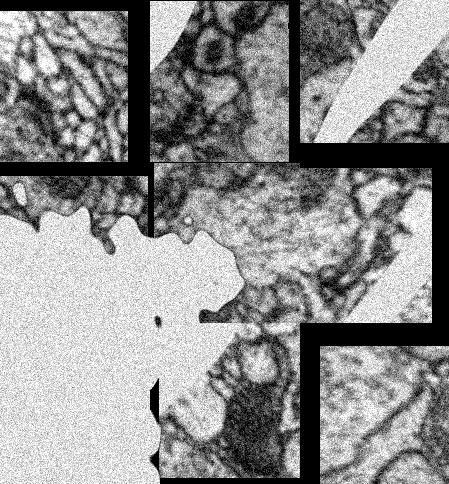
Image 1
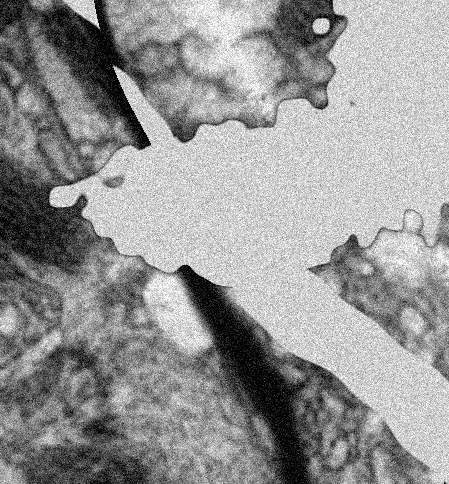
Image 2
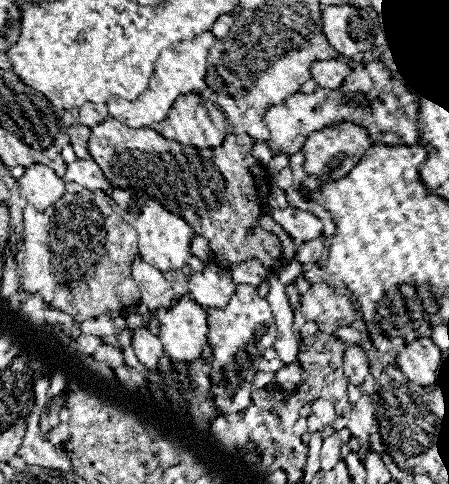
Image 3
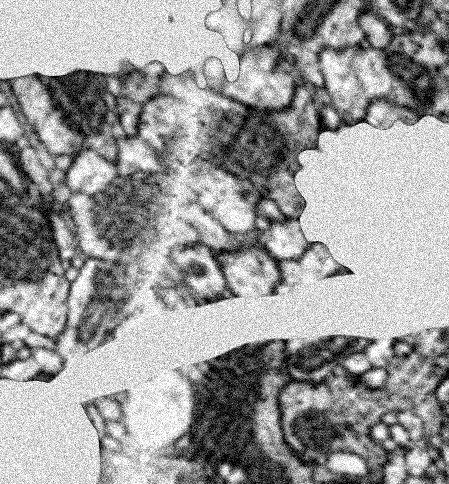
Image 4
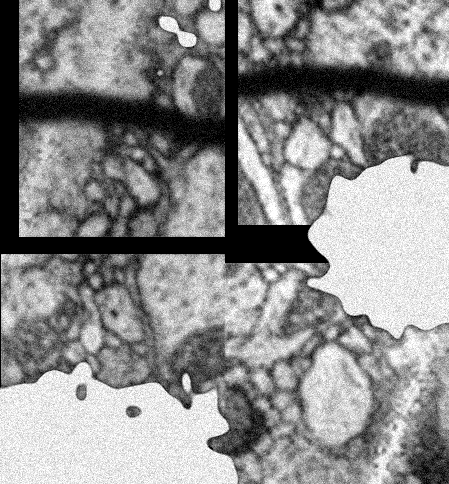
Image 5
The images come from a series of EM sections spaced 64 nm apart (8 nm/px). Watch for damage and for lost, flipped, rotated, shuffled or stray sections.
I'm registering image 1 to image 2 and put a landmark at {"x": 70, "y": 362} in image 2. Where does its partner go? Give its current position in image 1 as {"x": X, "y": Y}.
{"x": 308, "y": 283}

